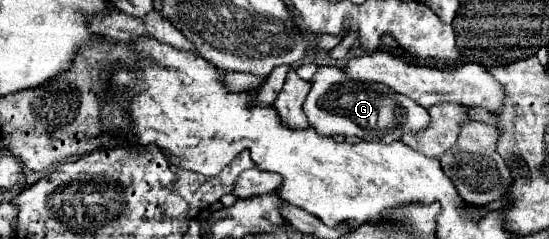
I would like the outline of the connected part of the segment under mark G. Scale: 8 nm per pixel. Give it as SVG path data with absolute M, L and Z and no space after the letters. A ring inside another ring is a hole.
M321 66L311 80L311 90L305 100L309 126L325 136L359 136L367 142L397 142L407 132L425 130L431 124L427 108L421 108L407 96L393 92L385 84L365 84L345 78L335 66Z

